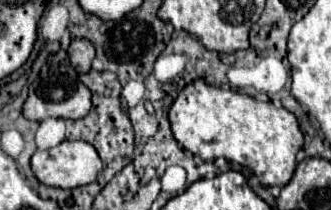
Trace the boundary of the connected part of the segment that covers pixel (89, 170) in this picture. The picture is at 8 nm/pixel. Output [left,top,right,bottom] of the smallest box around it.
[32,141,102,189]

